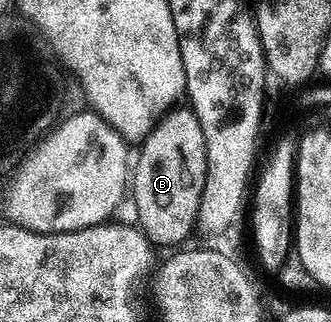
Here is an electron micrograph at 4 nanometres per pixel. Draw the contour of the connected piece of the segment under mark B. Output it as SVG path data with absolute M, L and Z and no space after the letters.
M174 106L157 117L151 132L141 141L138 161L135 159L132 164L132 200L134 196L137 227L151 244L163 244L170 249L185 245L190 230L198 224L198 207L208 170L204 130L200 130L193 108L180 107Z

